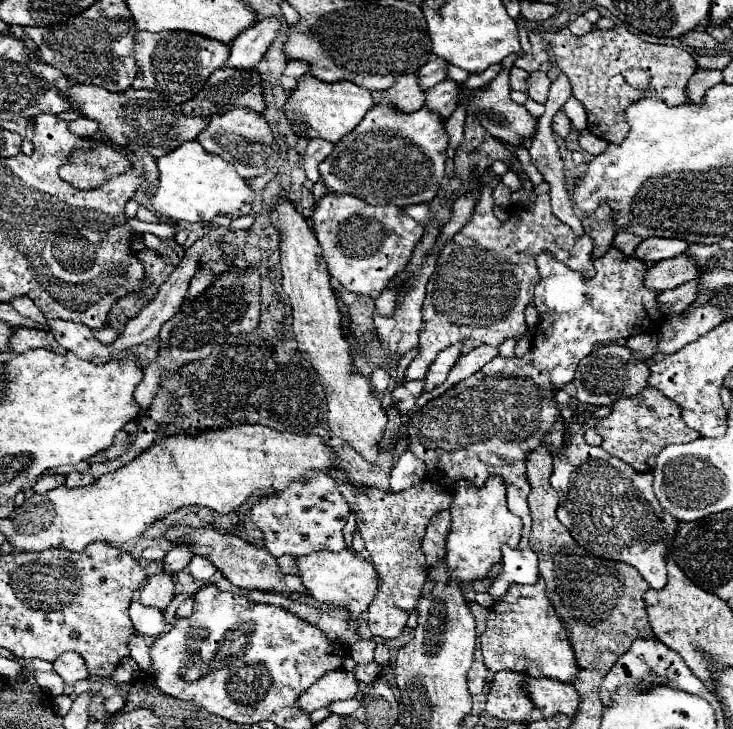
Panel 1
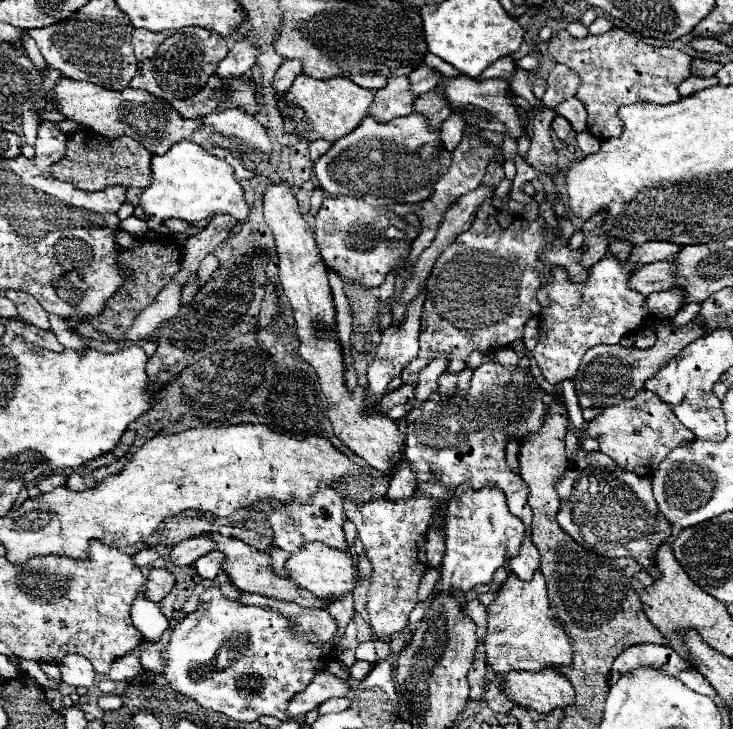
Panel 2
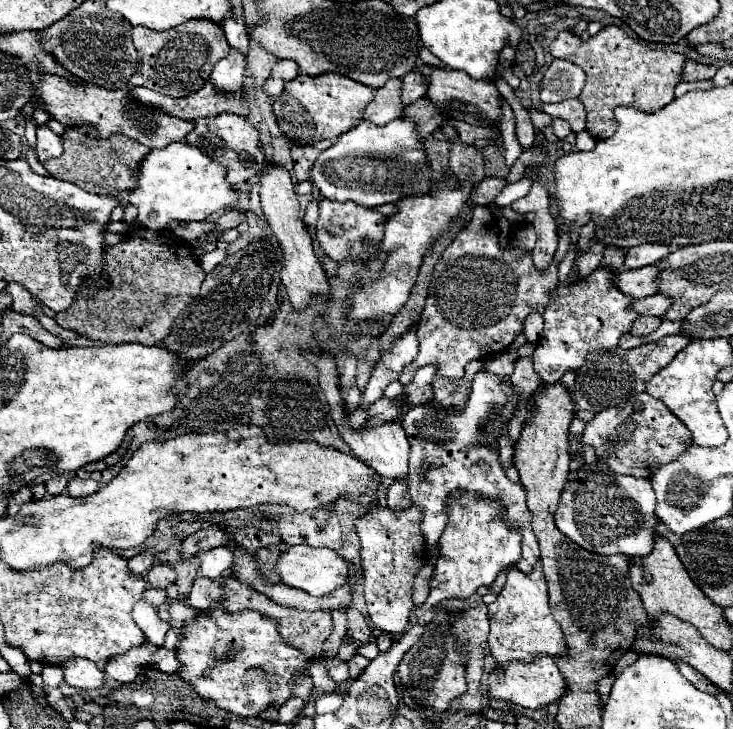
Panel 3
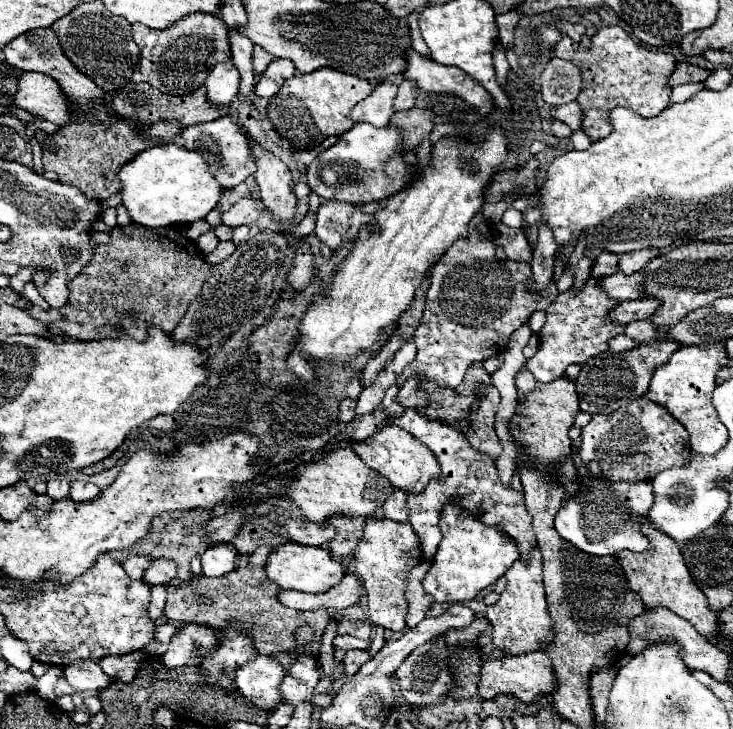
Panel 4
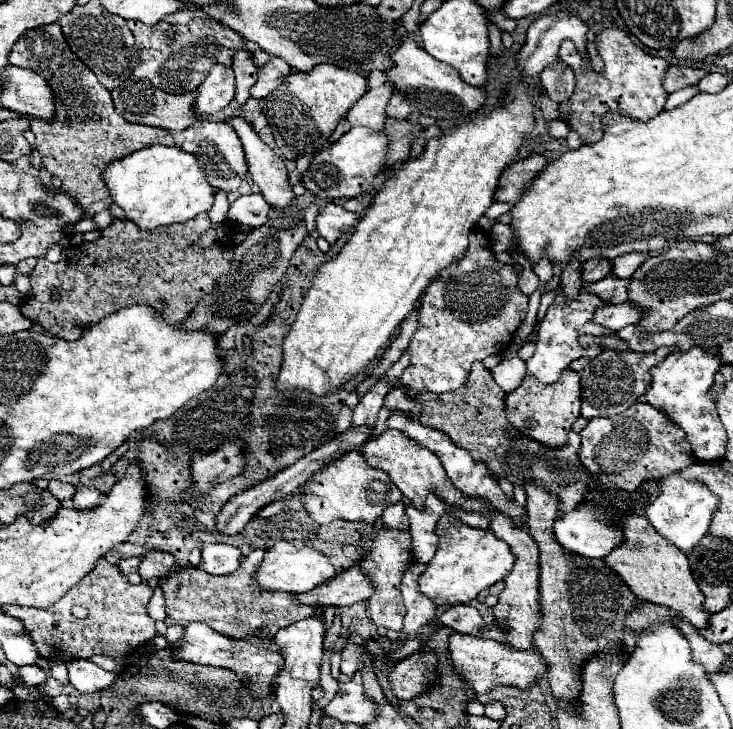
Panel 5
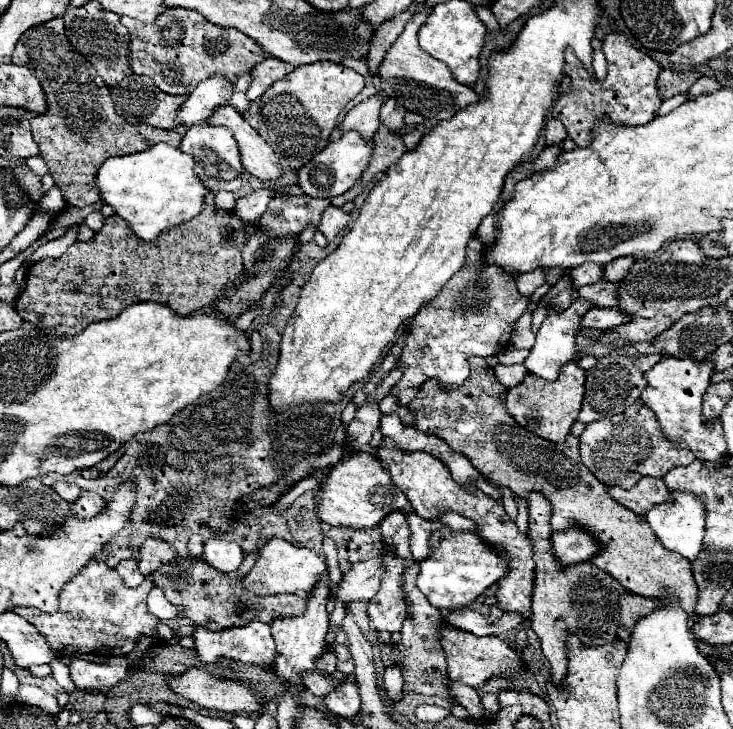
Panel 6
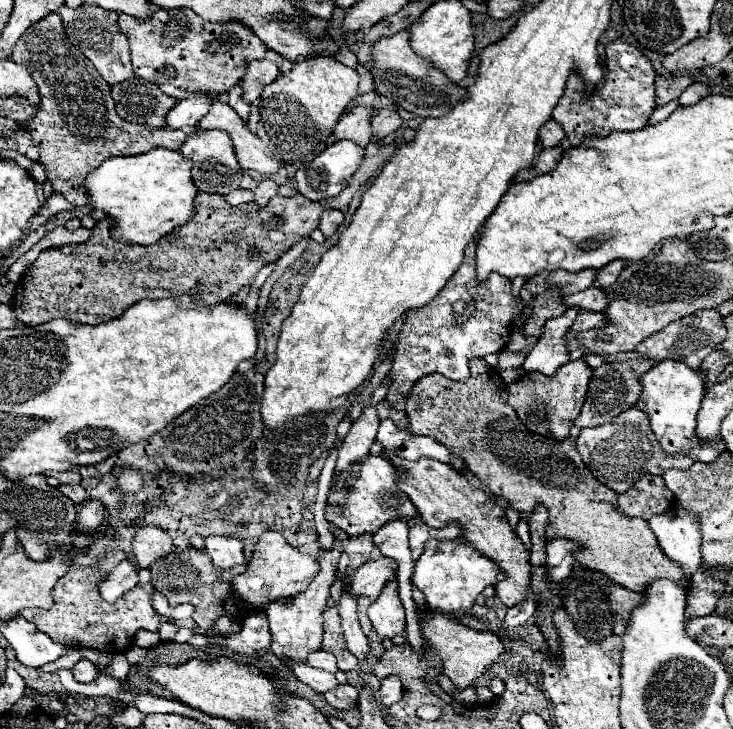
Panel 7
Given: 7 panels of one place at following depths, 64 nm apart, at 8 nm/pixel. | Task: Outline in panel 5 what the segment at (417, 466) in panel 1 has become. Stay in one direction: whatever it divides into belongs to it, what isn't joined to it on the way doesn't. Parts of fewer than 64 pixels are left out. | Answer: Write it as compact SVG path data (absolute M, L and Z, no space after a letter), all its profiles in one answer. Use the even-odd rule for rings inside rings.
M404 502L390 504L382 514L382 522L388 524L390 528L408 528L408 516L404 512Z

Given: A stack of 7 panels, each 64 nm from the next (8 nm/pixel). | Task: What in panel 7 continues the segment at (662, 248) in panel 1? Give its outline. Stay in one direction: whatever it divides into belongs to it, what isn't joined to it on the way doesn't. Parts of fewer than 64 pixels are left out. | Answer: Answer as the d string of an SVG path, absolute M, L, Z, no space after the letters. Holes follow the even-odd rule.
M612 260L612 264L606 264L604 268L600 268L600 270L598 270L596 284L600 284L602 288L612 286L612 284L618 280L620 272L624 270L624 266L626 266L626 262L624 262L624 260Z

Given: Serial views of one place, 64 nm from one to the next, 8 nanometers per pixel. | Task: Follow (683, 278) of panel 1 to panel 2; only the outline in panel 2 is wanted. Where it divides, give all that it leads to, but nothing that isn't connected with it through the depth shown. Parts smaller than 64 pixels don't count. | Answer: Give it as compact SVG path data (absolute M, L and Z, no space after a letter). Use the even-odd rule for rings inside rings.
M652 262L644 264L638 272L634 272L632 288L636 288L640 294L650 296L652 292L662 292L674 286L676 282L676 266L674 262Z

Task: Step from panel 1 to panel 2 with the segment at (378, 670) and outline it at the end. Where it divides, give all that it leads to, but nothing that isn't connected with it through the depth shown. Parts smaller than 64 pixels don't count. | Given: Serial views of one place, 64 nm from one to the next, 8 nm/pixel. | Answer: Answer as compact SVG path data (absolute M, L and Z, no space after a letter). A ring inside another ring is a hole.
M354 662L354 666L350 668L350 674L352 674L352 678L354 678L356 682L360 682L360 680L364 680L364 678L370 674L370 670L372 670L374 666L376 666L374 662Z

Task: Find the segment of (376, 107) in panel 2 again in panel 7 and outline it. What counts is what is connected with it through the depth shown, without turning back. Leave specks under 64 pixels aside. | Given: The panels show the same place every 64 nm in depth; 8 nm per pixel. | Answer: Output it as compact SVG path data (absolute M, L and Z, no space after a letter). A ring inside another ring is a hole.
M360 104L356 108L352 108L350 112L342 114L342 118L336 124L334 130L334 138L336 140L358 140L360 146L366 146L372 138L372 104Z

